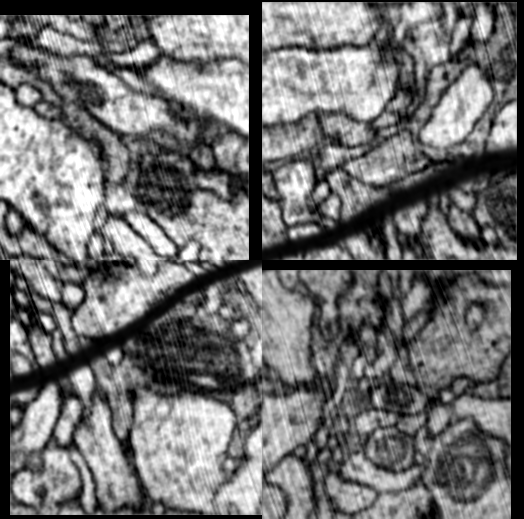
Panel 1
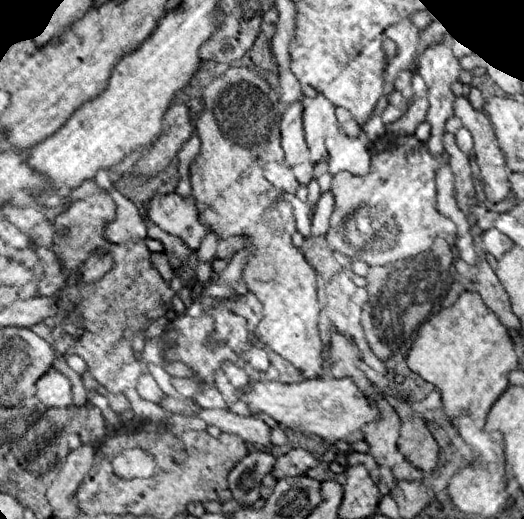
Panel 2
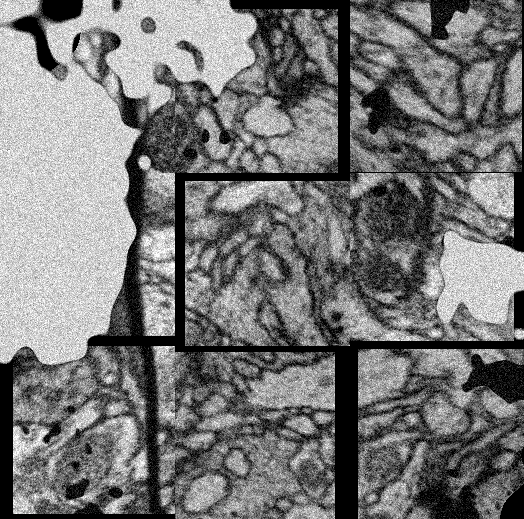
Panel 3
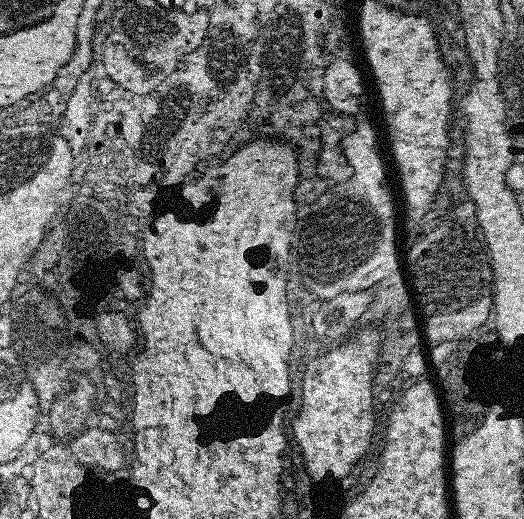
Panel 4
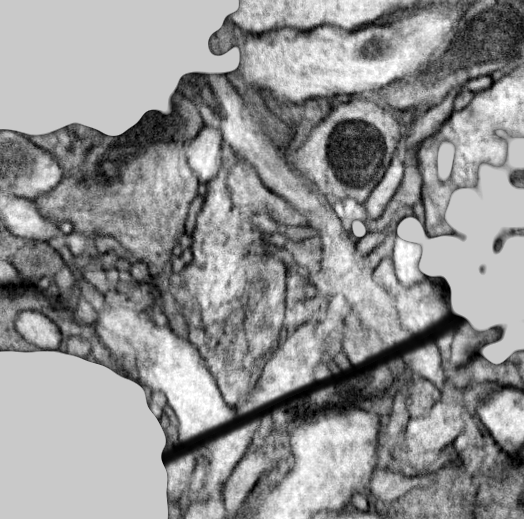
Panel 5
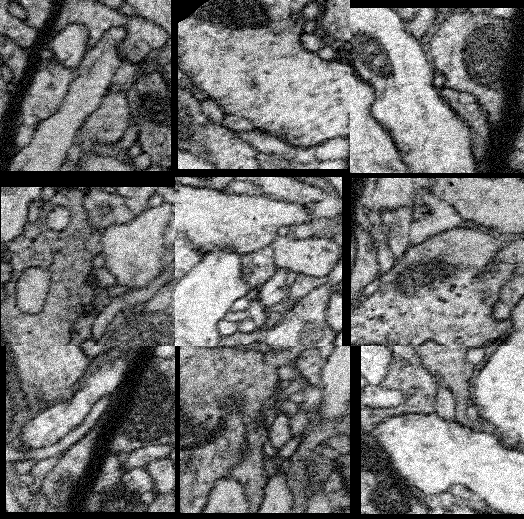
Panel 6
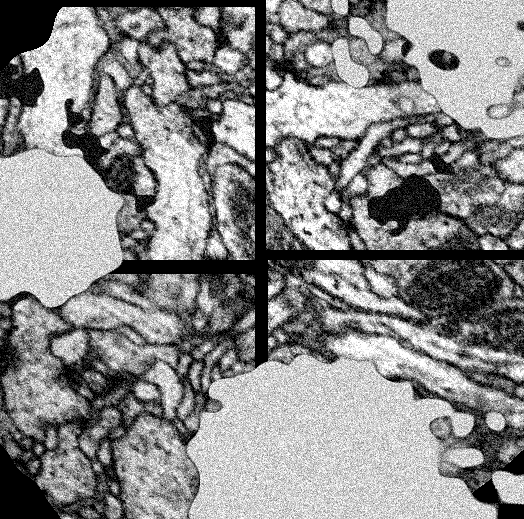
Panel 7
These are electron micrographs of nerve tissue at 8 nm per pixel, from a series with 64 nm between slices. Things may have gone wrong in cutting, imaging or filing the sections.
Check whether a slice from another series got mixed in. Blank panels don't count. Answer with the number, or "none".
4

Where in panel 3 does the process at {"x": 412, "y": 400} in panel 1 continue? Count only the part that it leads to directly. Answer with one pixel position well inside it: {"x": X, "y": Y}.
{"x": 308, "y": 463}

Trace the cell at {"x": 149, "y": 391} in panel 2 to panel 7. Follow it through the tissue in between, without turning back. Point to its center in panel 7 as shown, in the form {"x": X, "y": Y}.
{"x": 423, "y": 130}

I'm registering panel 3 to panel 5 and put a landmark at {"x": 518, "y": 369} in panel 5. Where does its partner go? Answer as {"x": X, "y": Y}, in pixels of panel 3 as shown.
{"x": 496, "y": 48}

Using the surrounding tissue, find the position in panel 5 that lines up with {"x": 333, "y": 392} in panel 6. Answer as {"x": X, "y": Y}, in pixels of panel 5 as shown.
{"x": 105, "y": 305}

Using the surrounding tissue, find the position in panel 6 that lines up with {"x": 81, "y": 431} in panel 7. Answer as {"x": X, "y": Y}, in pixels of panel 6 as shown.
{"x": 13, "y": 38}

